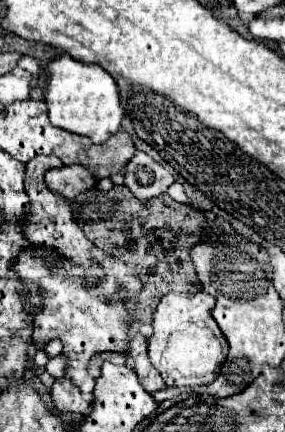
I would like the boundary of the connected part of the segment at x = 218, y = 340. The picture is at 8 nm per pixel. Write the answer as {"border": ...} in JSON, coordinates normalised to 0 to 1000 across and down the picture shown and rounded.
{"border":[[[716,674],[695,678],[589,678],[554,701],[533,752],[540,775],[519,789],[519,817],[533,845],[568,868],[589,896],[646,896],[646,891],[737,891],[800,822],[800,794],[772,762],[751,757],[751,683]]]}

